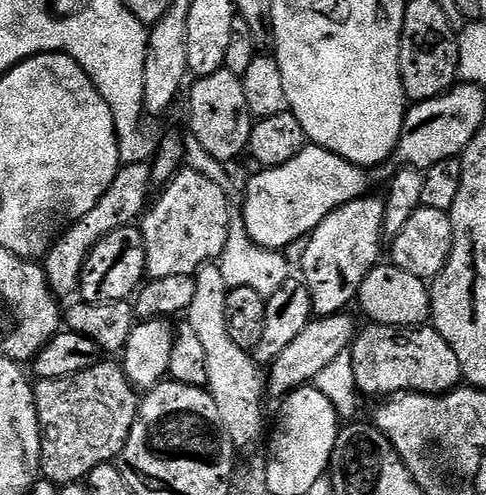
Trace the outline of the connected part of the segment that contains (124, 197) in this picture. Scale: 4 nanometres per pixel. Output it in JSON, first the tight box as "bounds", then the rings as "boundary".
{"bounds":[43,163,153,297],"boundary":[[[125,163],[115,175],[111,187],[103,191],[103,199],[83,215],[83,219],[72,222],[49,246],[43,258],[43,268],[48,288],[57,297],[69,297],[78,292],[83,275],[83,263],[87,263],[87,255],[111,231],[128,229],[146,212],[150,204],[149,189],[153,185],[153,170],[145,163]]]}

